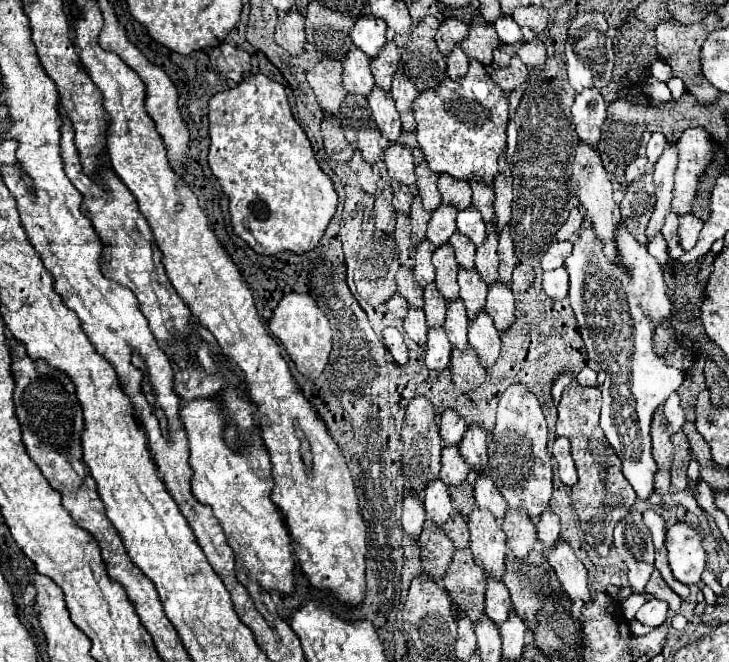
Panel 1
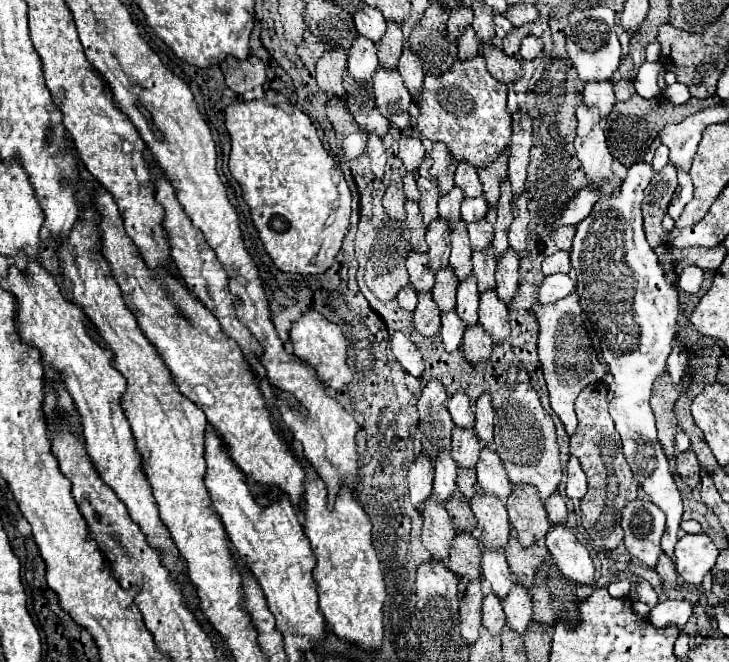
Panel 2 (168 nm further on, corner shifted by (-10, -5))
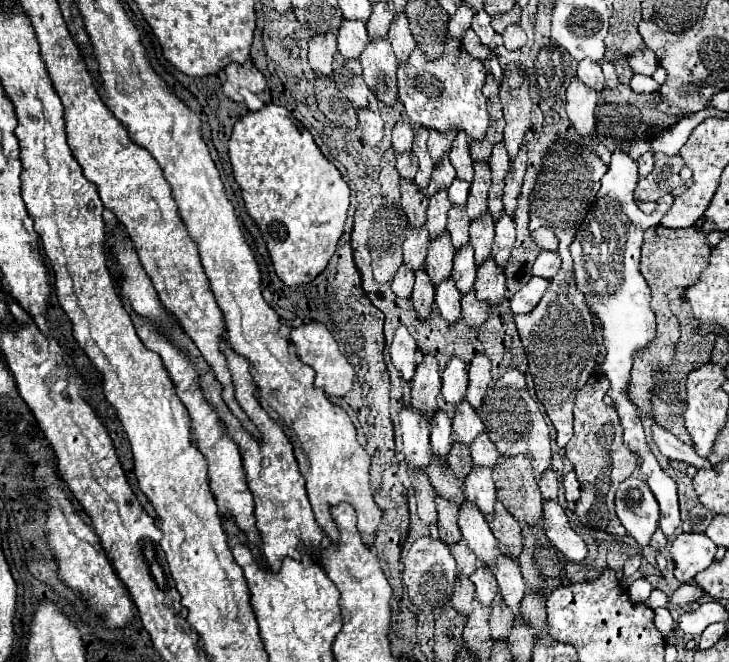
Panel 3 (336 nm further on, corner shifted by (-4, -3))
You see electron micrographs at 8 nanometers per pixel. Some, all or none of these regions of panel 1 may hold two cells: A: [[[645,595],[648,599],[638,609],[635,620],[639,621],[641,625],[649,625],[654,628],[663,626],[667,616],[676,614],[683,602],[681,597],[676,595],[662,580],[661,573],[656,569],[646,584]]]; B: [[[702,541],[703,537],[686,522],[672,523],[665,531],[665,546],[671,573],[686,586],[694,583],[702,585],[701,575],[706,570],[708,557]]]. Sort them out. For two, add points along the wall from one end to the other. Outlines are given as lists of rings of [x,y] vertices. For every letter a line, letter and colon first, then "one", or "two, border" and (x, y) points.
A: two, border (648, 598), (663, 599), (667, 604), (667, 611), (670, 614)
B: one

